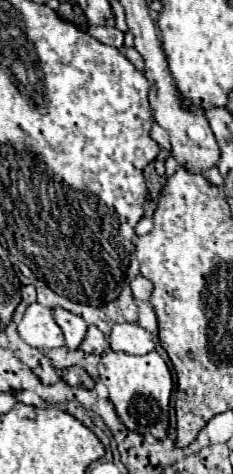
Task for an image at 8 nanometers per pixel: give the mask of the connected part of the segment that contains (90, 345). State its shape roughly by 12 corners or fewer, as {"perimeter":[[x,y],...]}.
{"perimeter":[[89,326],[81,350],[103,354],[109,340],[97,326]]}

